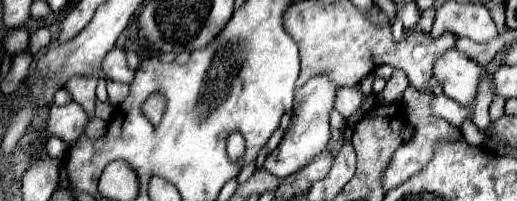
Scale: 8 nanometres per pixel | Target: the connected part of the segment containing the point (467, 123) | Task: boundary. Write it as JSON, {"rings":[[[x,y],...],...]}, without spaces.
{"rings":[[[466,118],[466,120],[464,120],[464,124],[462,124],[462,134],[464,134],[466,142],[468,142],[468,144],[472,144],[472,146],[482,144],[482,142],[484,142],[484,138],[486,138],[486,136],[482,136],[482,132],[474,126],[472,118]]]}

